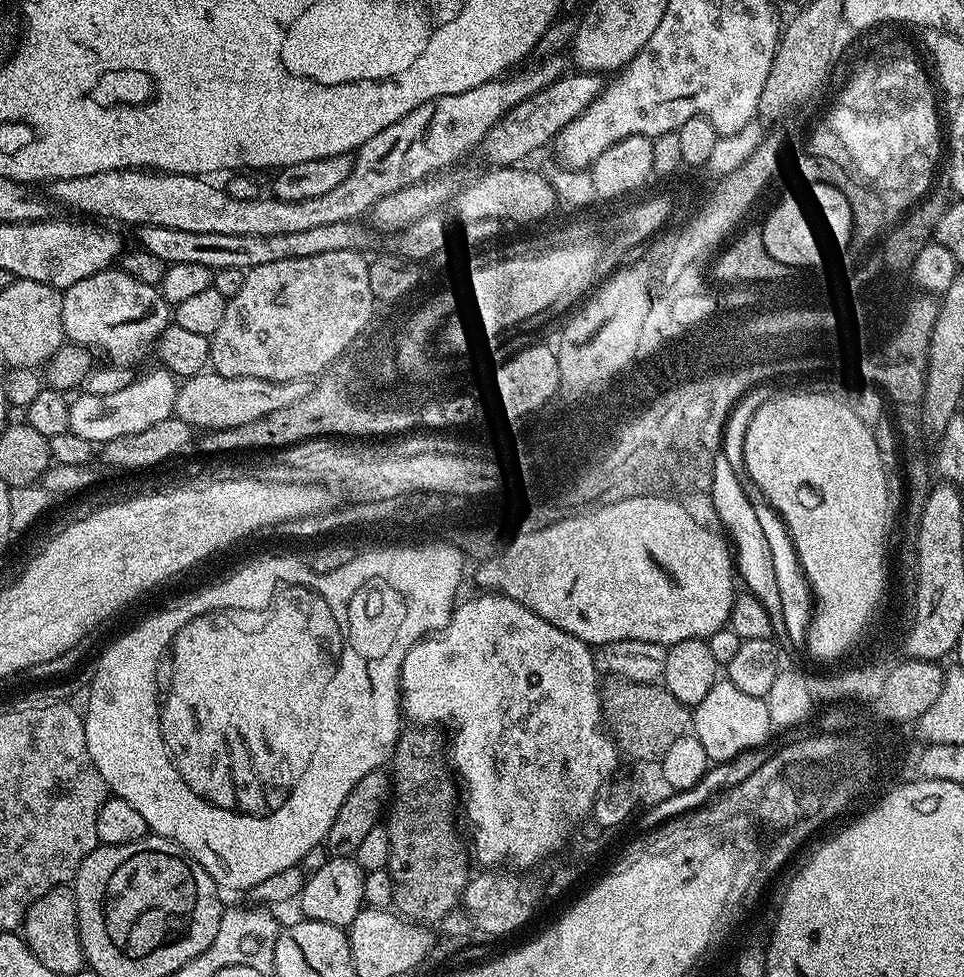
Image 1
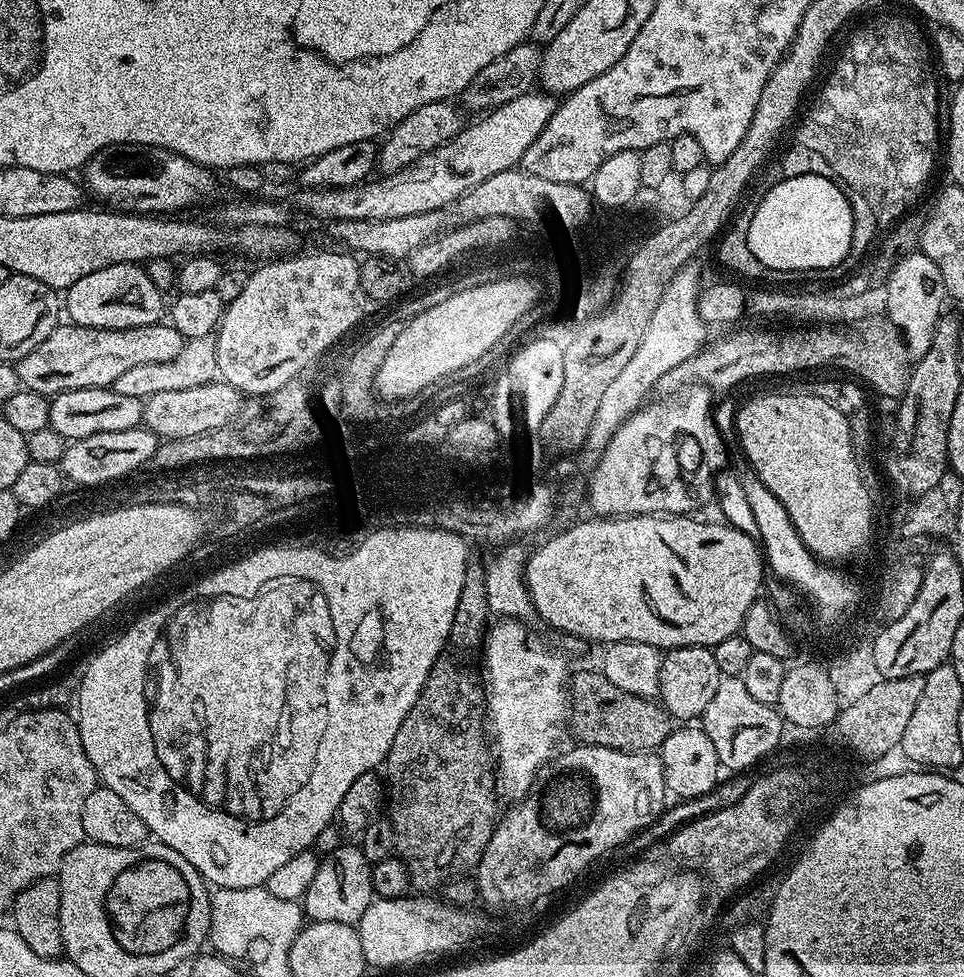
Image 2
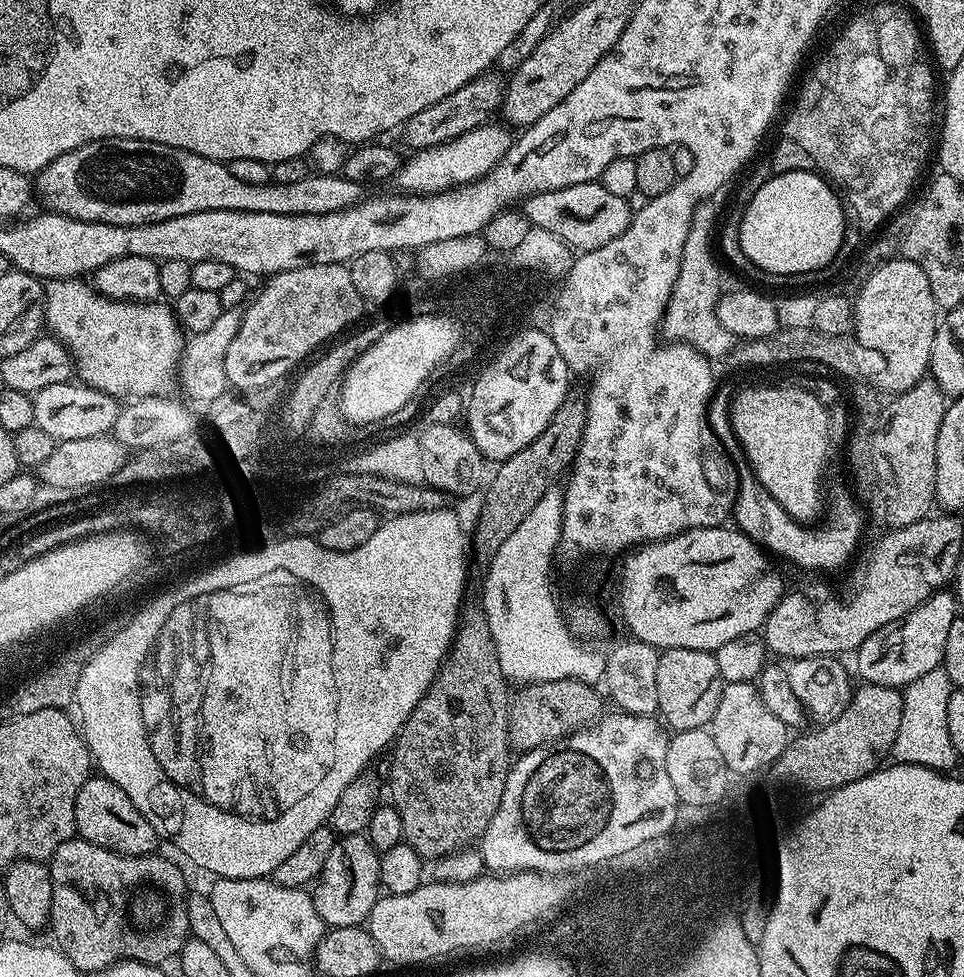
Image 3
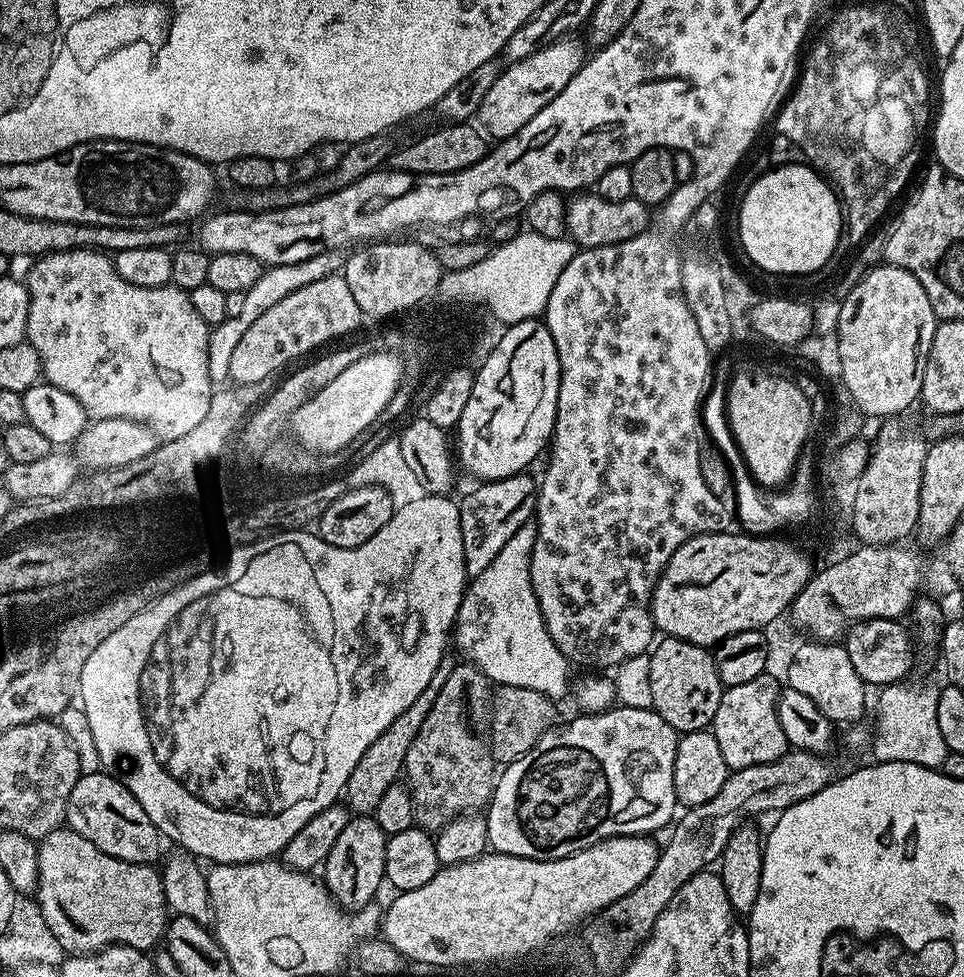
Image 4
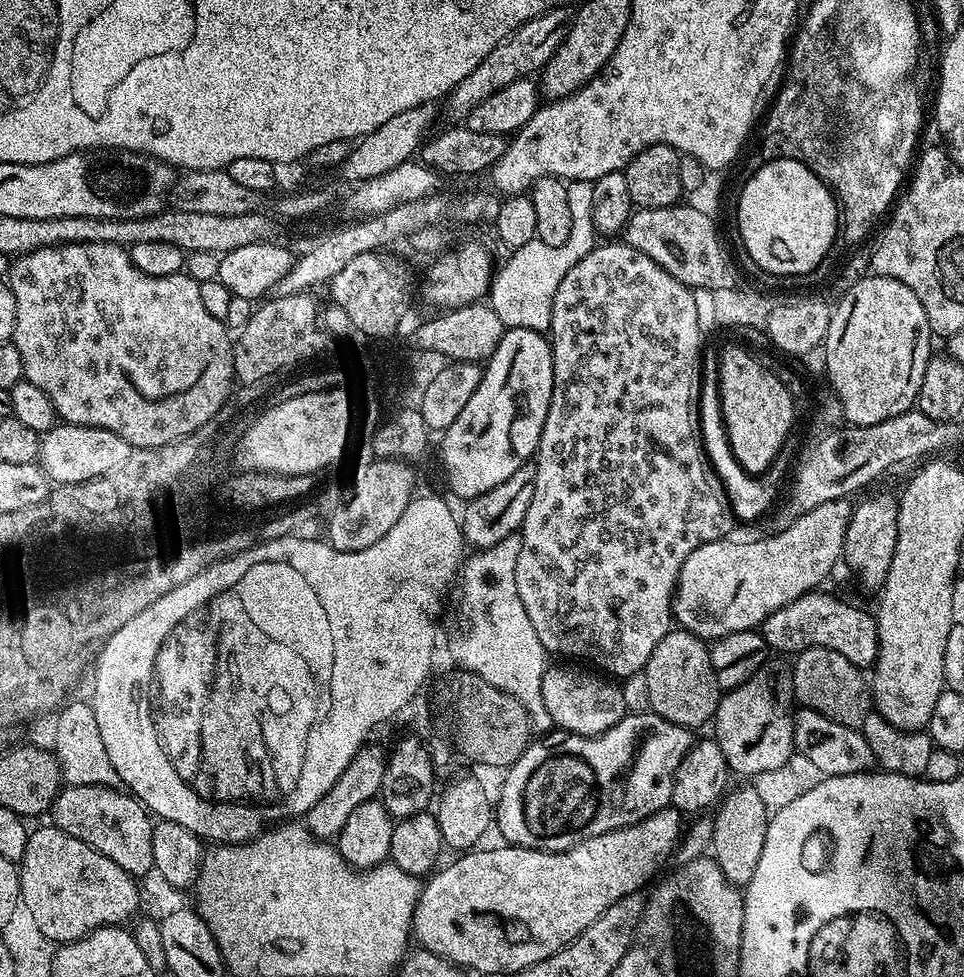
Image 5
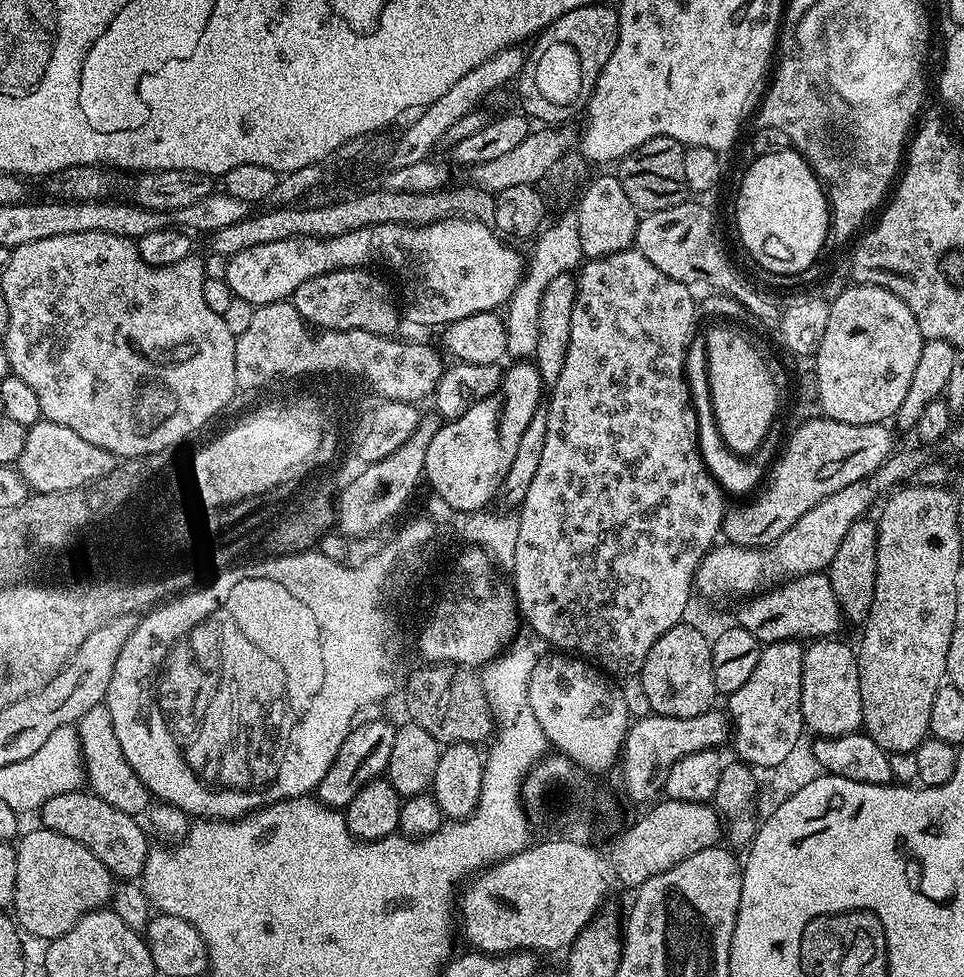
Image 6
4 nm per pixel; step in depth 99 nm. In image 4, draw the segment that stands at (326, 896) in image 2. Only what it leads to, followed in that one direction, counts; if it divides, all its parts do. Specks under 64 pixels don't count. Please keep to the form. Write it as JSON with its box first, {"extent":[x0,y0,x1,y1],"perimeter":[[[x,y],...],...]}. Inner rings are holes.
{"extent":[322,815,388,910],"perimeter":[[[353,815],[346,830],[334,842],[334,850],[324,859],[322,865],[322,883],[328,889],[328,895],[345,910],[359,910],[373,903],[380,884],[385,883],[386,842],[388,837],[371,815]]]}

